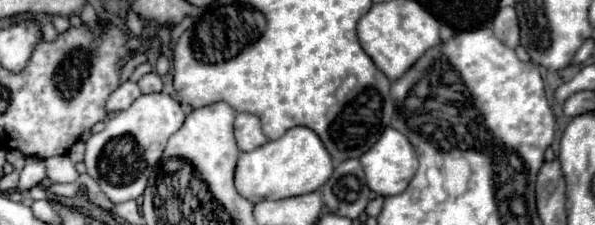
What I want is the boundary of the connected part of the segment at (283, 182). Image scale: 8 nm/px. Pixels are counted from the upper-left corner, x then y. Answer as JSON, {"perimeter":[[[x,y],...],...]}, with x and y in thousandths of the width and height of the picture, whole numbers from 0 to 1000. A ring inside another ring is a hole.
{"perimeter":[[[492,564],[472,618],[449,627],[439,662],[405,680],[395,742],[395,831],[405,876],[432,902],[439,884],[479,884],[536,849],[560,769],[560,716],[533,591],[516,564]]]}

